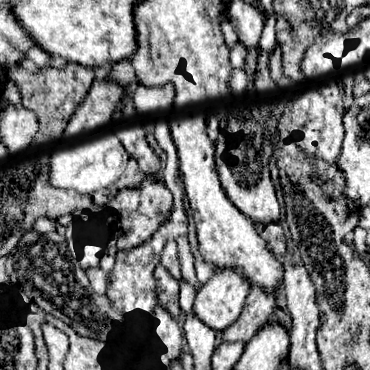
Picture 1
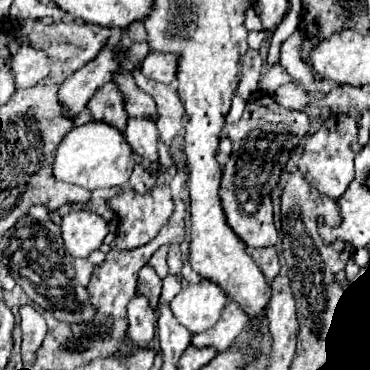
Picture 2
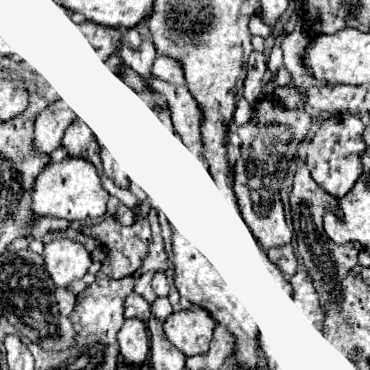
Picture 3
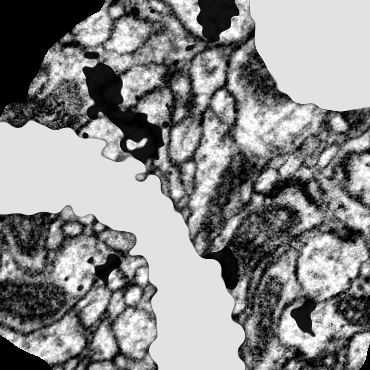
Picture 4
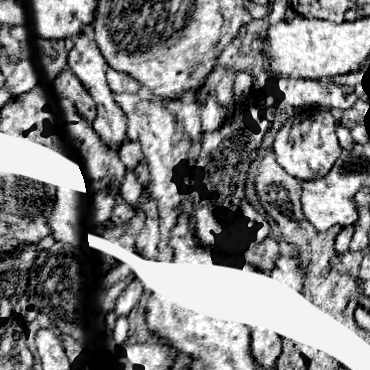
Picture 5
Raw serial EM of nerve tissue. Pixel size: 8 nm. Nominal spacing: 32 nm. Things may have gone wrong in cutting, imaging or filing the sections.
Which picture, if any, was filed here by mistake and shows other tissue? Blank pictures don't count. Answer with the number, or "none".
none

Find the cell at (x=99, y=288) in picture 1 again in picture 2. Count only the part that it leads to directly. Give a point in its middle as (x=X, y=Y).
(x=85, y=270)

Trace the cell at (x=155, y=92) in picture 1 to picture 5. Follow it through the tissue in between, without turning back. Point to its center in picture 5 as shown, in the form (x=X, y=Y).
(x=121, y=83)

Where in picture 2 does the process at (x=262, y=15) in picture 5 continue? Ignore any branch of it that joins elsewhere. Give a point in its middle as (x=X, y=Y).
(x=253, y=24)

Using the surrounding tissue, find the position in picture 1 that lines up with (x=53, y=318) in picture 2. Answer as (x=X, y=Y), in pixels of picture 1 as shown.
(x=75, y=331)

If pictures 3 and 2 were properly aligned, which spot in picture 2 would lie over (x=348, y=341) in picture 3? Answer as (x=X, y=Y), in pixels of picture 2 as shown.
(x=320, y=353)

